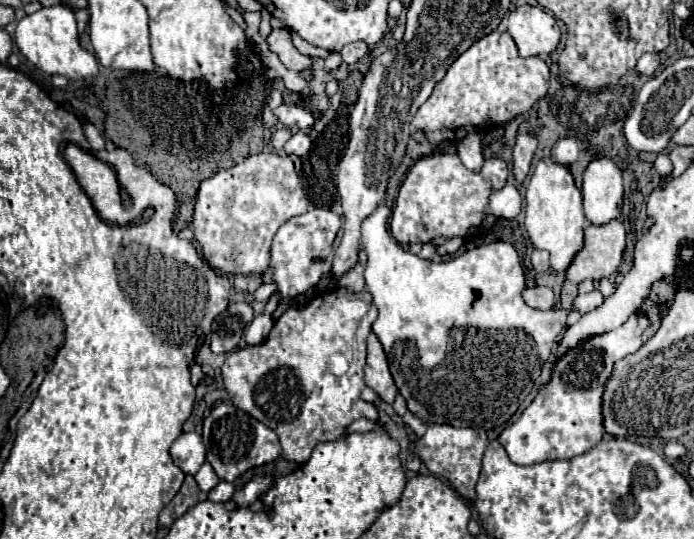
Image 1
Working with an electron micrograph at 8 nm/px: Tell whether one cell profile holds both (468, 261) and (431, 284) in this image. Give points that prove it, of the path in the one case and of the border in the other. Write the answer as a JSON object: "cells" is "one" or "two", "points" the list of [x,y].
{"cells":"one","points":[[448,275]]}

